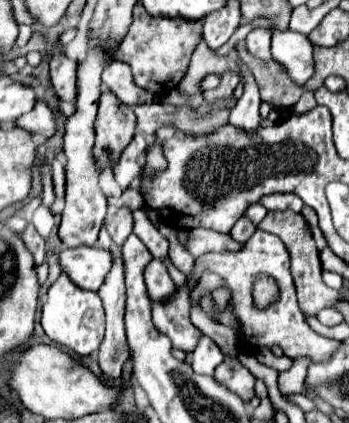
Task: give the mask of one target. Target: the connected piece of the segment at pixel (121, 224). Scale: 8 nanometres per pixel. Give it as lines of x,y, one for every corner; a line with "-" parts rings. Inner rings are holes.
125,207
117,209
107,219
107,231
113,239
113,247
121,247
125,243
125,239
129,237
131,229
133,229
133,217
131,217
131,211

